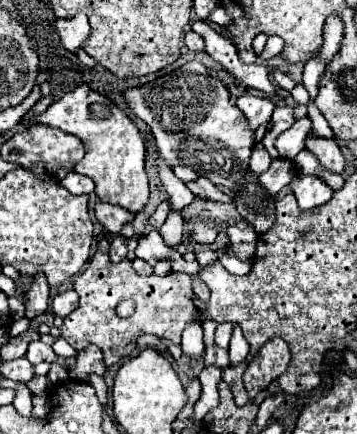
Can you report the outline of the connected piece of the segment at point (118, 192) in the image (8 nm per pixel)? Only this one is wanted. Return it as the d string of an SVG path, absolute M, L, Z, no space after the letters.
M80 85L54 101L44 113L32 115L32 123L48 125L60 131L68 131L82 139L86 147L86 159L76 165L76 173L90 177L96 183L96 195L100 201L120 205L130 213L142 211L148 203L148 177L144 171L144 141L136 125L128 115L112 101L100 103L100 93L88 85Z

